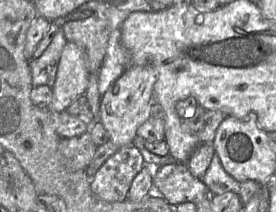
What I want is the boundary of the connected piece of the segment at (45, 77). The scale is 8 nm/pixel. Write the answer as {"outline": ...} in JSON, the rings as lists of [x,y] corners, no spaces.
{"outline":[[[60,29],[44,53],[39,58],[30,60],[32,84],[34,87],[40,85],[54,86],[61,53],[66,43],[66,37]]]}

